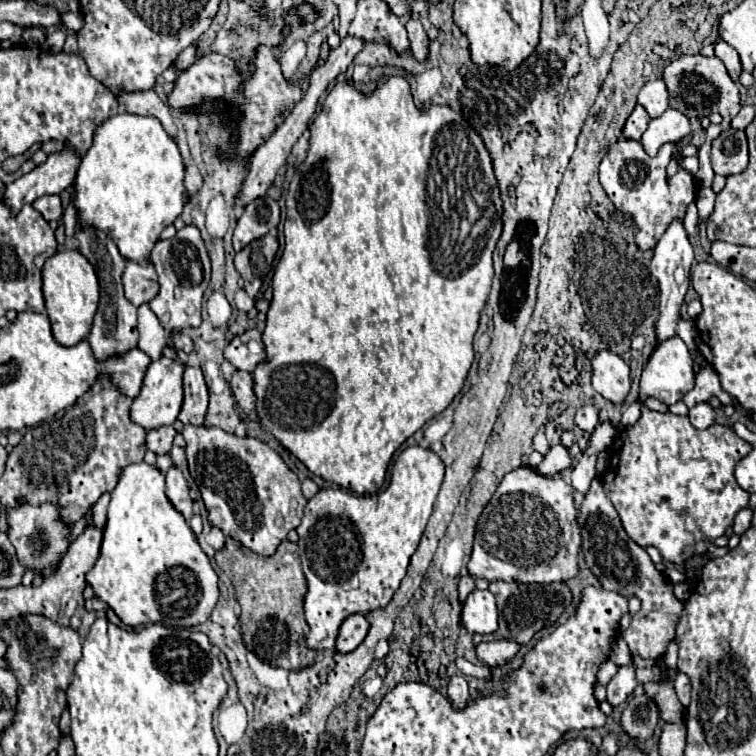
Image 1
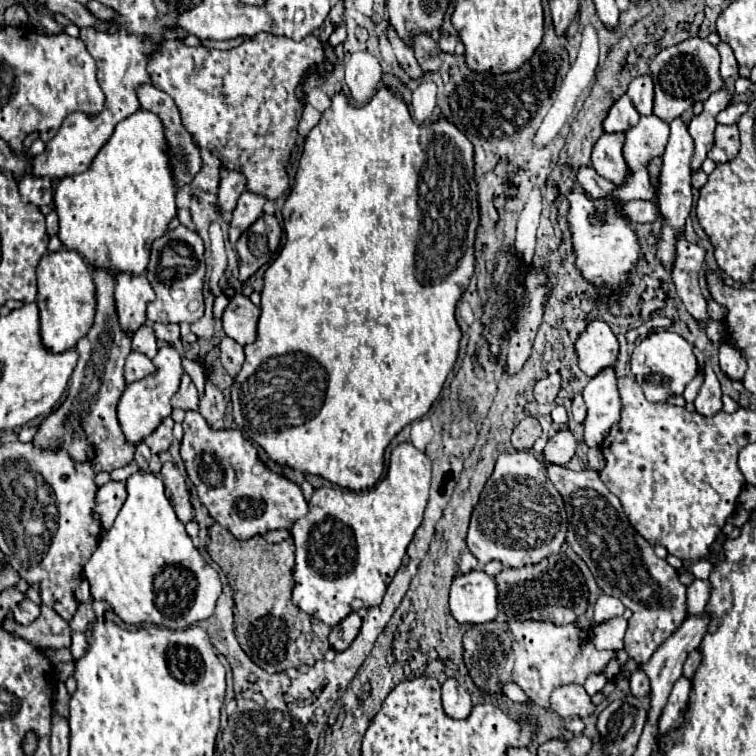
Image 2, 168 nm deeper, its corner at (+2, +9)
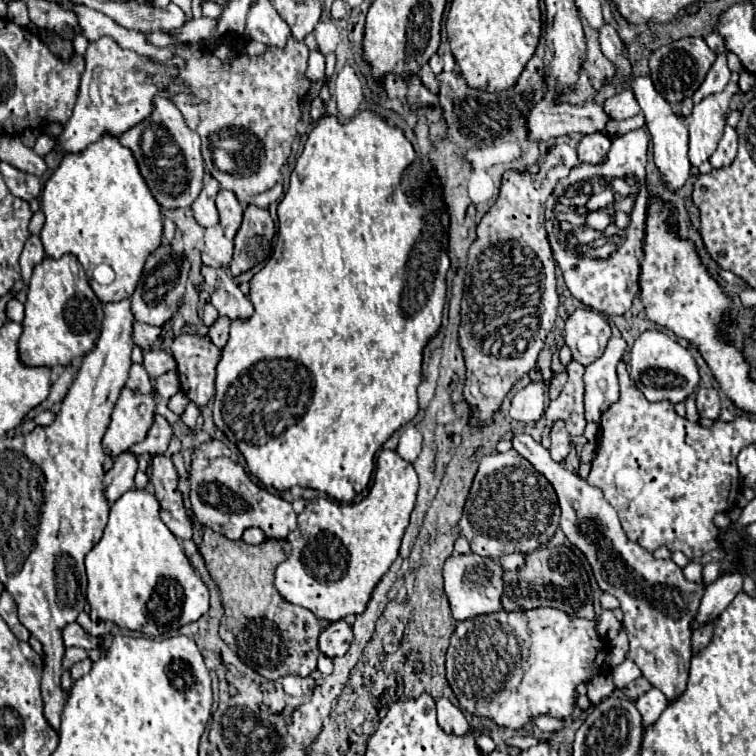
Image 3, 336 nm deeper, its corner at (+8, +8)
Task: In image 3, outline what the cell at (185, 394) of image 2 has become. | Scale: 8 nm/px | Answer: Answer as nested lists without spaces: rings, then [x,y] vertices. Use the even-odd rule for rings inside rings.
[[[168,371],[166,375],[160,375],[160,377],[154,381],[154,387],[156,387],[156,393],[158,393],[164,401],[168,401],[174,393],[180,391],[180,387],[178,387],[178,375],[176,375],[174,371]]]

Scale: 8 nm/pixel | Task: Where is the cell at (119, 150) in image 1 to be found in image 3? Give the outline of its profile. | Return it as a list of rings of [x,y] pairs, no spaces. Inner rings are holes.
[[[110,135],[86,147],[82,155],[64,155],[44,185],[42,211],[46,223],[40,231],[40,239],[46,255],[50,259],[60,259],[66,253],[74,255],[102,303],[128,299],[134,293],[148,255],[160,247],[160,205],[138,173],[132,153]],[[100,263],[110,265],[116,273],[110,285],[98,285],[92,277],[94,267]]]

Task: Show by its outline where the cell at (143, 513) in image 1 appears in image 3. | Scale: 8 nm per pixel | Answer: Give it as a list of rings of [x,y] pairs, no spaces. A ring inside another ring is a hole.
[[[132,489],[112,503],[104,535],[98,545],[94,545],[92,551],[86,555],[86,573],[88,603],[92,607],[92,615],[96,615],[100,621],[112,621],[122,629],[142,631],[150,637],[160,637],[180,629],[186,623],[198,621],[208,611],[206,585],[190,565],[178,539],[160,519],[158,499],[144,489]]]

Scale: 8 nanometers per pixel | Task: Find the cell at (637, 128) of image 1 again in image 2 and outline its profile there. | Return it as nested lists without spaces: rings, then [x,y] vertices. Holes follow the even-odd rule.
[[[622,96],[610,108],[610,112],[604,120],[604,130],[606,132],[628,132],[632,126],[636,126],[638,120],[640,120],[640,114],[636,114],[632,100],[628,96]]]

